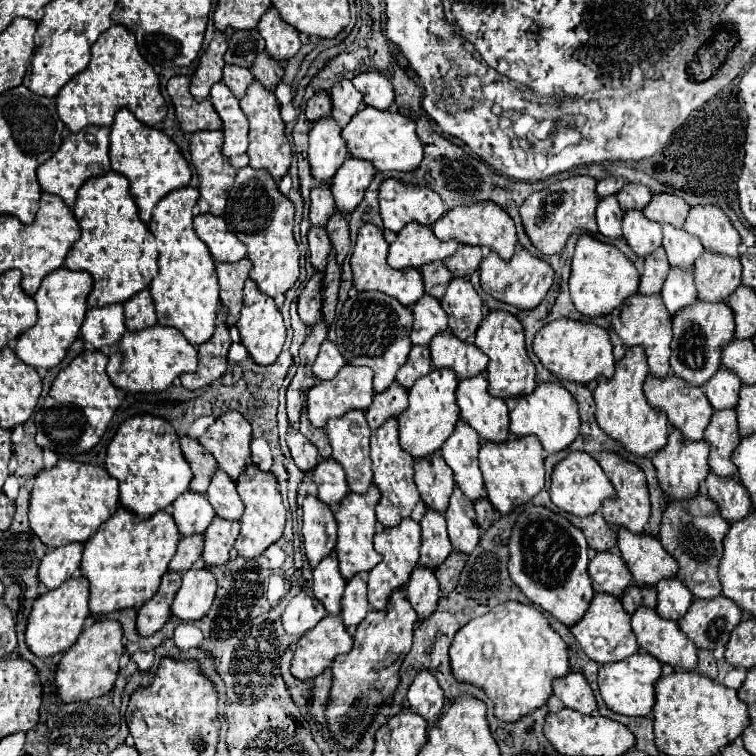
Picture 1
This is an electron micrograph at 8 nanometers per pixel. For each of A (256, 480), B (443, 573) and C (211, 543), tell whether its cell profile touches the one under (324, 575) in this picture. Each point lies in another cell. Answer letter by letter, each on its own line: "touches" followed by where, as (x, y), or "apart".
A: apart
B: apart
C: apart

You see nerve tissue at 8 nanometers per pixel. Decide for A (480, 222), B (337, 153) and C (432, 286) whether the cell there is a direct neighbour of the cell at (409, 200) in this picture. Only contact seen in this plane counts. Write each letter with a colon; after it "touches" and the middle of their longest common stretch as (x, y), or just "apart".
A: touches (441, 217)
B: apart
C: apart

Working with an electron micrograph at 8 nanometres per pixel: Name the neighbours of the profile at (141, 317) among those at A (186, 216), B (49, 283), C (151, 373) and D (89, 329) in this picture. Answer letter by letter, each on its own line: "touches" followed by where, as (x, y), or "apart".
A: touches (153, 305)
B: apart
C: touches (142, 329)
D: touches (124, 317)

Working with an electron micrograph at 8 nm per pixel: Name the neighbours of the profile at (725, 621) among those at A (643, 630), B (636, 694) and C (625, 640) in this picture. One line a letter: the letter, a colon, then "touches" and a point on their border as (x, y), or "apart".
A: touches (687, 636)
B: apart
C: apart

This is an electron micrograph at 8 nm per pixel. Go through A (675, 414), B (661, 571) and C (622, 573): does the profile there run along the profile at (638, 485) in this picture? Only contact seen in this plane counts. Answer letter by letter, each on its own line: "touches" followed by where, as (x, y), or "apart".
A: apart
B: touches (630, 531)
C: apart

